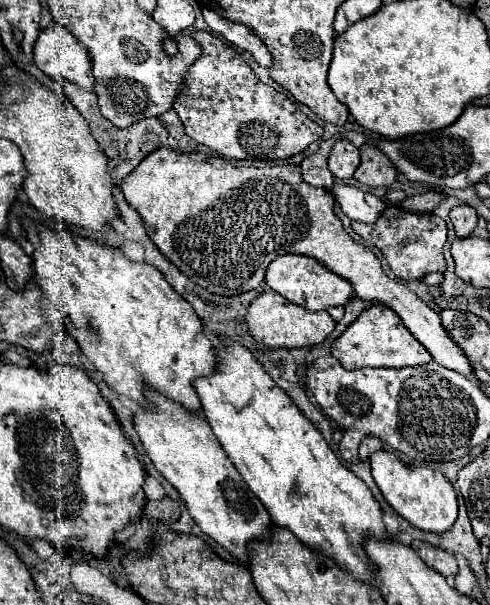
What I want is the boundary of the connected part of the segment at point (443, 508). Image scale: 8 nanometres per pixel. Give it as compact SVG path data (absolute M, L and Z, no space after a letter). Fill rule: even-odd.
M380 450L370 456L372 464L372 476L386 498L386 502L412 526L428 532L448 532L456 520L458 514L458 502L454 486L444 478L442 472L420 468L420 466L406 466L396 454Z

